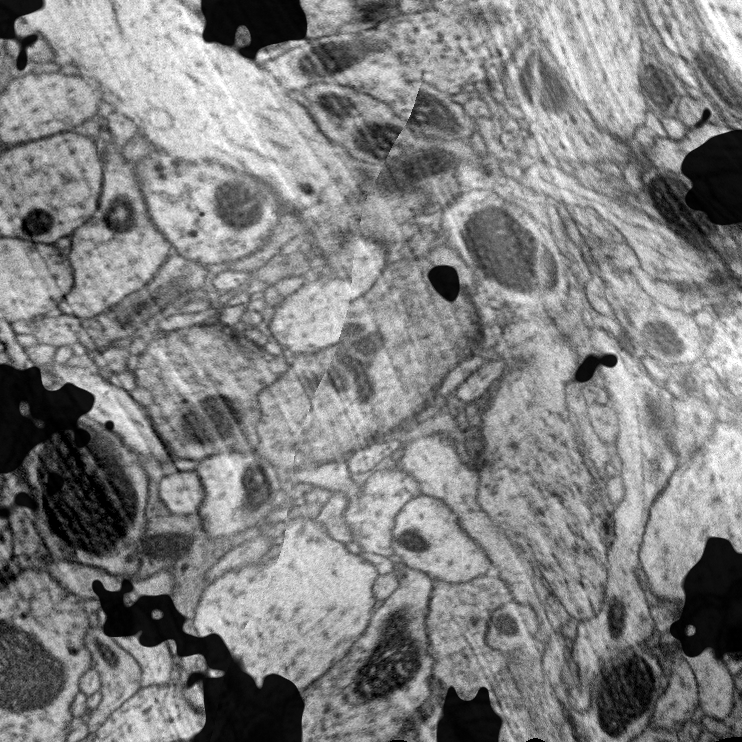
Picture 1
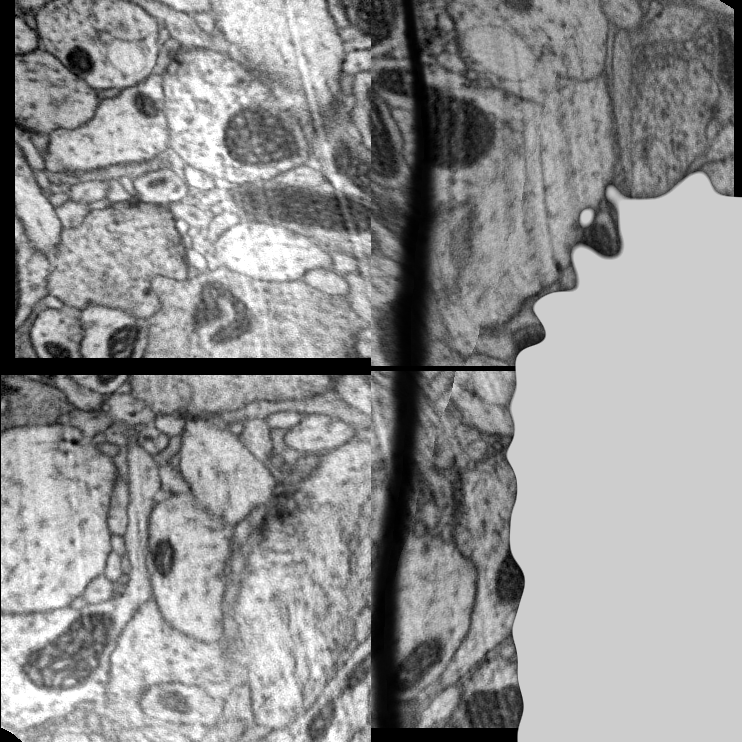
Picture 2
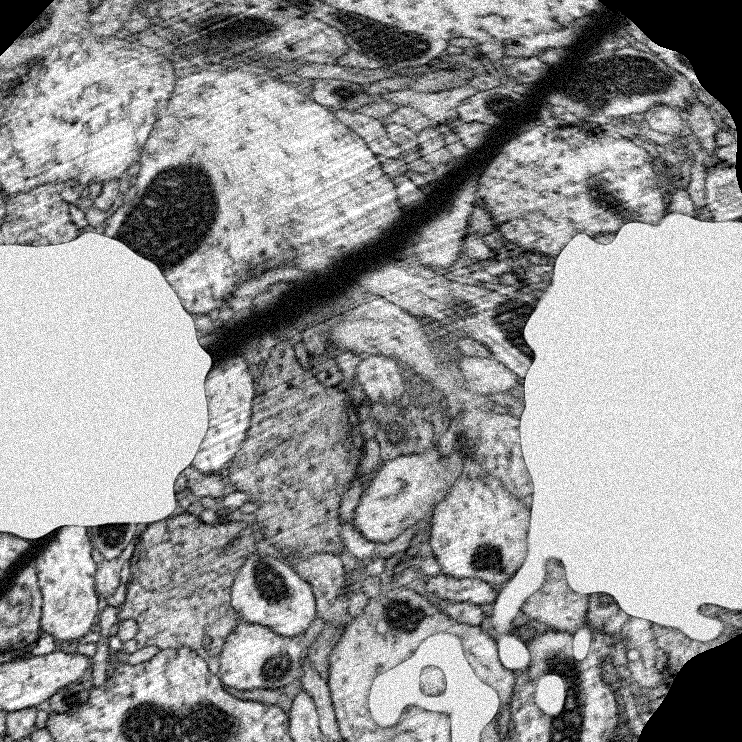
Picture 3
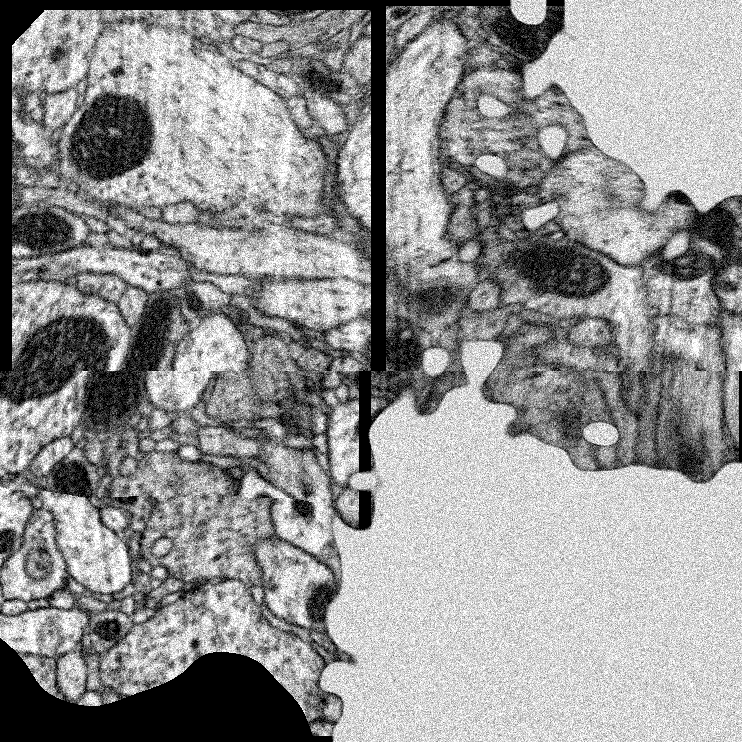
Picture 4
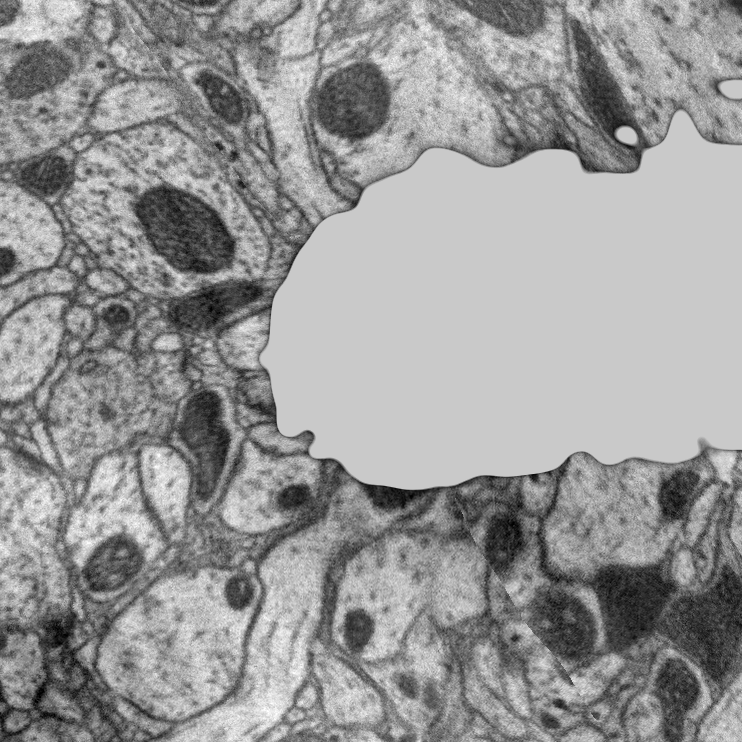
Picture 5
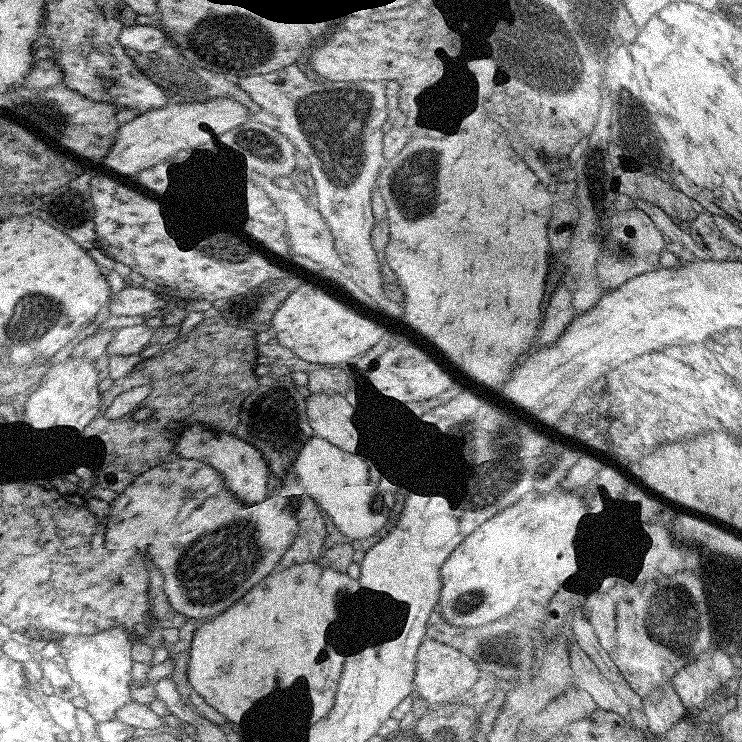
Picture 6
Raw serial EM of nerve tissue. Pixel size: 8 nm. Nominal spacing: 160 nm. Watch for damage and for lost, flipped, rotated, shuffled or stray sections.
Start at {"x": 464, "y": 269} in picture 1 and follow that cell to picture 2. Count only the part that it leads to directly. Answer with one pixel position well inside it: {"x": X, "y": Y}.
{"x": 363, "y": 297}

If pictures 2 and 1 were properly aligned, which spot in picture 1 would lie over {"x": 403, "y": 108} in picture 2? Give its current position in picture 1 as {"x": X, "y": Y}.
{"x": 374, "y": 78}

